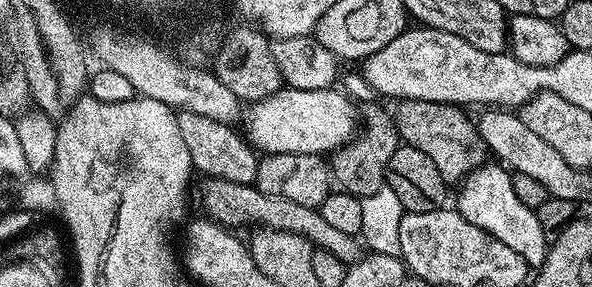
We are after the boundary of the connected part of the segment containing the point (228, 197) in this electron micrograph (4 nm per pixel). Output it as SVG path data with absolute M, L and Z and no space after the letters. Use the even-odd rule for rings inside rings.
M203 178L202 182L202 207L205 218L210 222L218 224L227 229L238 229L234 227L250 227L249 229L276 229L284 233L296 233L304 237L313 247L320 251L330 251L332 257L340 257L340 261L347 265L358 262L363 258L364 247L359 236L349 235L333 227L329 221L324 221L321 210L317 207L308 208L307 205L298 205L293 201L285 200L284 197L266 196L258 191L257 187L249 183L237 183L236 181L224 181L223 179Z

